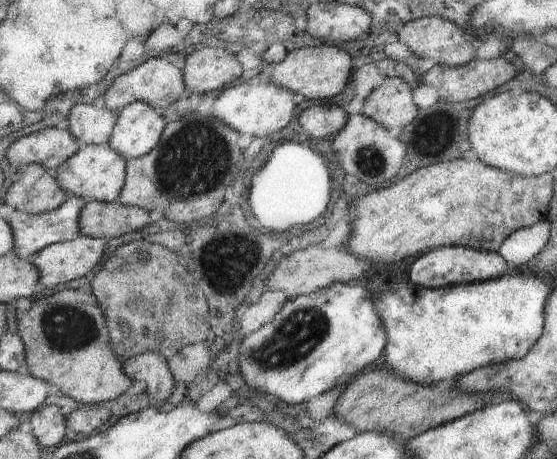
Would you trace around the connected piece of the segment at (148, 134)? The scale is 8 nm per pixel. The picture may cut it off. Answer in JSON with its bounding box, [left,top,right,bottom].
[109,101,167,160]

